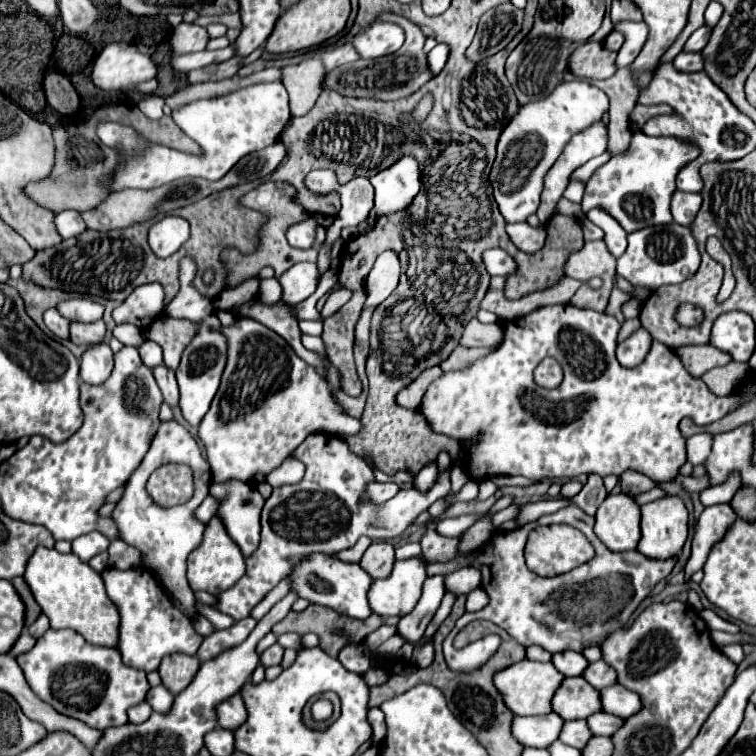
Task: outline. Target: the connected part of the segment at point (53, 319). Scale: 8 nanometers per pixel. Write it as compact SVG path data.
M47 309L45 311L45 325L59 339L63 339L63 341L69 339L69 321L65 321L57 309Z

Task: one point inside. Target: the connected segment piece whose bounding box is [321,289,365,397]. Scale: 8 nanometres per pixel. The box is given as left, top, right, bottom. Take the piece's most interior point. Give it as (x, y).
(337, 335)

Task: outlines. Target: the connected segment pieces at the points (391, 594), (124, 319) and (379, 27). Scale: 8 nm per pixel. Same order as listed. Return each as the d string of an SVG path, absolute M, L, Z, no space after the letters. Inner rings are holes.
M409 557L393 563L393 571L385 579L373 579L367 599L373 613L381 617L407 615L421 597L423 581L427 579L425 557Z
M147 283L137 287L115 311L115 323L139 323L141 329L147 329L163 313L165 291L159 283Z
M375 21L371 27L357 33L351 43L361 57L375 59L395 53L401 47L401 41L403 41L403 31L399 25Z

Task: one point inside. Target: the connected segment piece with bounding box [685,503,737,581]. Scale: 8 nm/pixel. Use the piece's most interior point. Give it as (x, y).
(715, 521)

